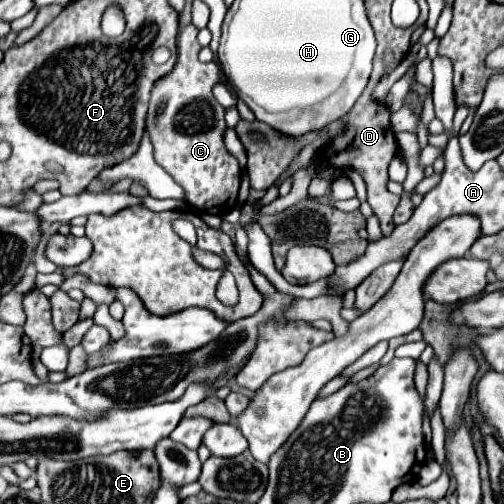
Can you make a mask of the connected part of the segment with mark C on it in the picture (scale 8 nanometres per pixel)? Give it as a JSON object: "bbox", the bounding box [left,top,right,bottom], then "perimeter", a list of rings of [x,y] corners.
{"bbox":[147,25,242,217],"perimeter":[[[195,25],[181,29],[177,65],[153,87],[147,131],[151,135],[157,165],[161,165],[185,189],[185,201],[203,213],[223,217],[237,205],[242,169],[237,159],[225,149],[225,109],[211,93],[221,81],[219,67],[197,59],[201,51],[197,33],[199,29]]]}

